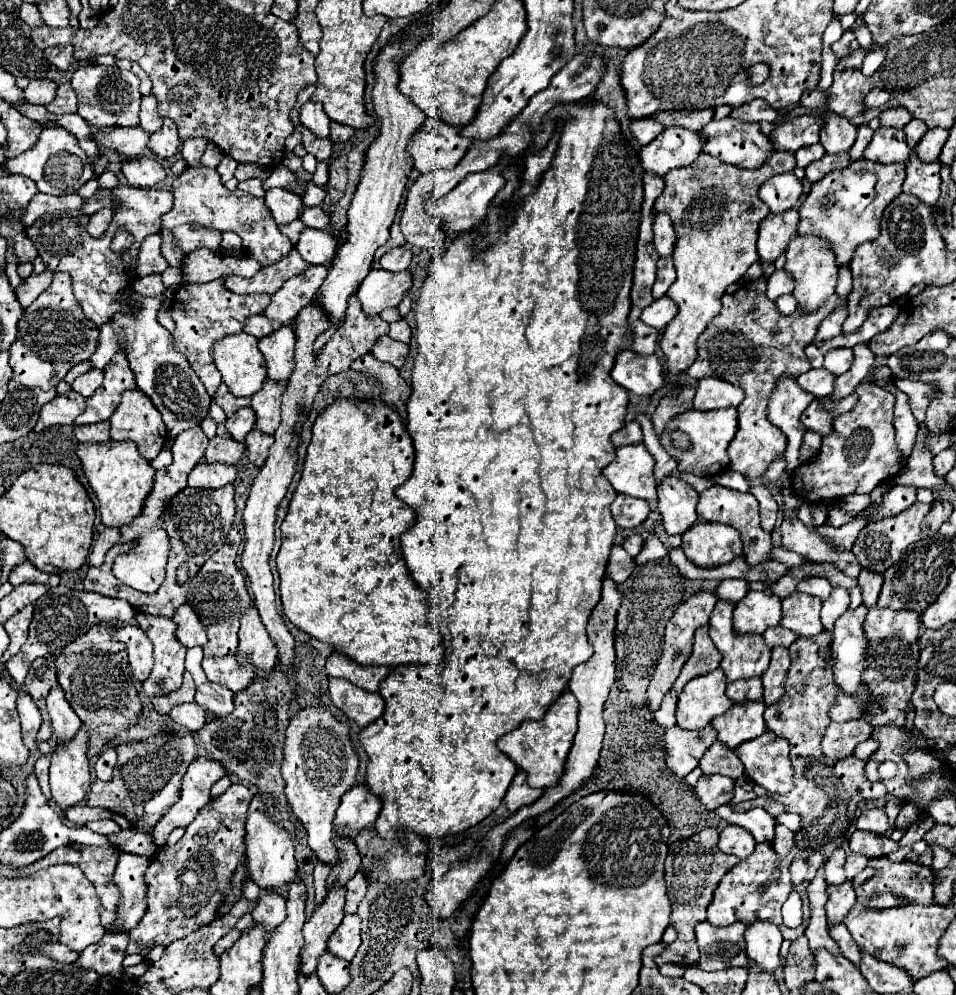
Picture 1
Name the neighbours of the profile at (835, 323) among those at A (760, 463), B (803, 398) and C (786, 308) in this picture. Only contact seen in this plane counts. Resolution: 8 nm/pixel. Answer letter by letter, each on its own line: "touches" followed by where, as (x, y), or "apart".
A: touches (825, 319)
B: apart
C: apart

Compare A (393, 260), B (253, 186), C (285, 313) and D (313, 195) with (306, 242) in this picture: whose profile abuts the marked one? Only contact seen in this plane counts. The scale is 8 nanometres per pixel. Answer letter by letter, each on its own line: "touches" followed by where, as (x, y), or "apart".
A: apart
B: apart
C: touches (318, 264)
D: apart

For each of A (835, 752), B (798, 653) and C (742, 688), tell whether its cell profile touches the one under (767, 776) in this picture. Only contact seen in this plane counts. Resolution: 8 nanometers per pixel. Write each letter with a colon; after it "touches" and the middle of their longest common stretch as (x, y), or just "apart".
A: apart
B: touches (789, 758)
C: apart

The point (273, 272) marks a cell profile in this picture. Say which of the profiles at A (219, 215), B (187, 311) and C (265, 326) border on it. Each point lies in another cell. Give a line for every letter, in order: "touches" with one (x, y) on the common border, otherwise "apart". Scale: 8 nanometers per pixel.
A: touches (277, 260)
B: touches (243, 294)
C: apart

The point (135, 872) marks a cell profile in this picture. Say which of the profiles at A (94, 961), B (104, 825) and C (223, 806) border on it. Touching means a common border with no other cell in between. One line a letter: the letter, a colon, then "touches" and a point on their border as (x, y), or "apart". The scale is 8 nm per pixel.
A: touches (118, 932)
B: apart
C: touches (145, 895)

